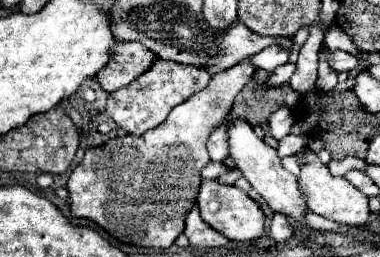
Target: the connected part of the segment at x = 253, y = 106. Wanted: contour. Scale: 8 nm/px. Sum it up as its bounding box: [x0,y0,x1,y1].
[232,69,290,147]

